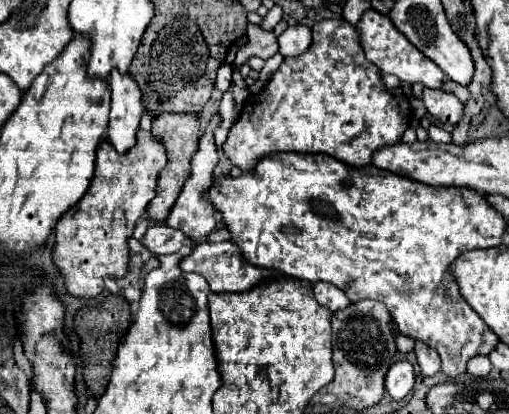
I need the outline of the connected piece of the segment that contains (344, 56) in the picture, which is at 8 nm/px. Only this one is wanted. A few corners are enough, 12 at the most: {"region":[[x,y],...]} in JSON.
{"region":[[345,19],[249,95],[223,151],[371,163],[411,121]]}

